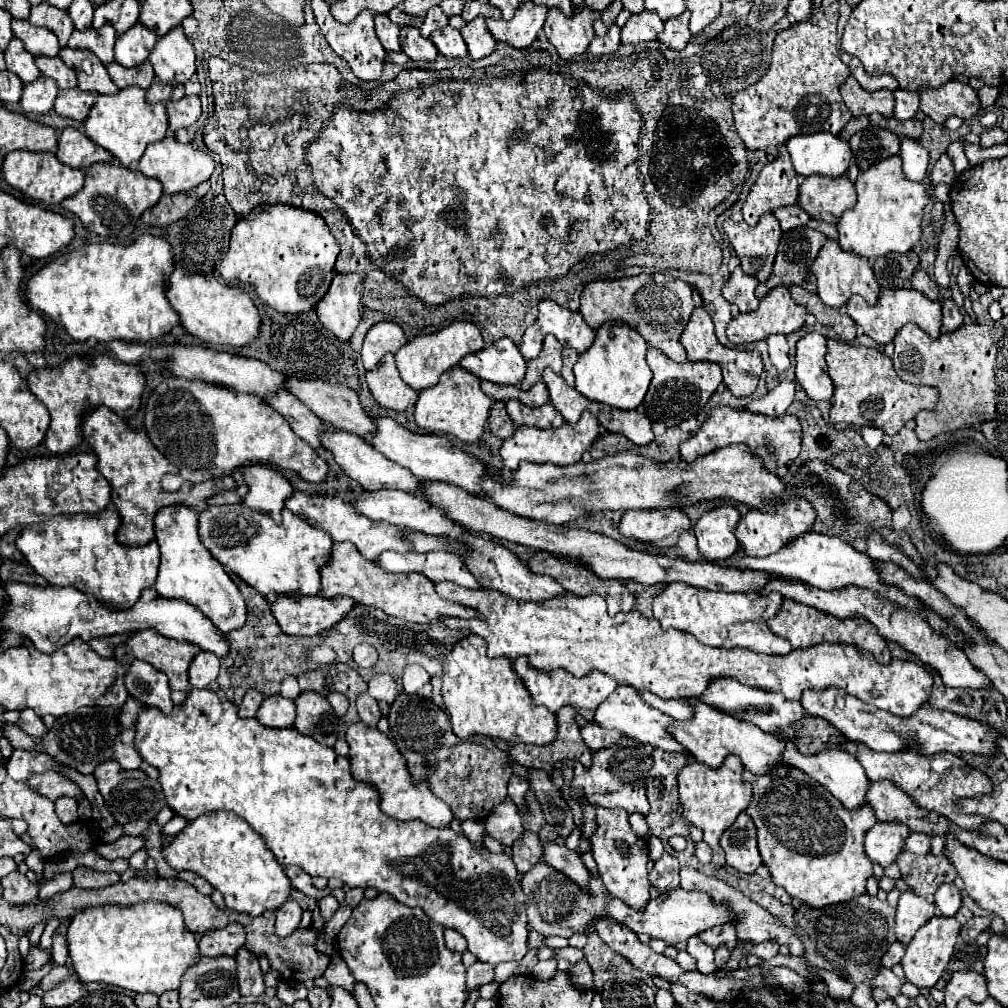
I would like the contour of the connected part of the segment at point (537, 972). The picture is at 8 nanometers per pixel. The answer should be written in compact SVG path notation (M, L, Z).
M549 959L549 961L539 961L539 963L533 967L531 973L533 973L537 979L547 981L547 979L551 979L551 977L557 973L557 961L553 961L553 959Z

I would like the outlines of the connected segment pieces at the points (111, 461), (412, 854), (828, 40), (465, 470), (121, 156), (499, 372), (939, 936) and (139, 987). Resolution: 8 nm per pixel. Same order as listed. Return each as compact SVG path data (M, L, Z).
M95 407L89 413L83 415L81 421L81 431L83 439L91 445L93 453L99 459L97 469L101 475L109 481L111 485L111 503L115 505L119 517L121 517L121 527L117 529L117 541L123 545L141 545L149 543L153 535L153 515L157 509L167 507L167 505L189 505L195 511L203 511L207 507L207 497L215 495L219 491L219 483L207 481L207 483L183 483L177 491L165 491L161 487L161 479L169 473L177 473L177 469L161 455L145 431L137 435L135 429L131 429L117 413L113 413L107 407Z
M191 689L189 697L181 703L175 705L175 709L171 711L171 715L163 715L161 711L157 711L157 707L143 707L139 717L137 717L137 725L135 725L135 747L141 753L143 761L147 761L149 765L157 767L161 773L161 787L163 793L167 797L169 807L183 815L187 821L193 821L201 815L207 813L217 813L217 811L231 811L235 815L239 815L241 819L245 819L267 843L267 847L271 849L271 853L275 855L275 859L281 865L299 865L303 867L309 875L321 875L321 877L339 877L345 885L349 887L373 887L381 893L389 893L395 899L399 899L401 903L409 905L409 907L419 907L425 911L425 915L429 915L437 925L441 927L449 927L455 929L457 933L461 933L467 943L469 943L469 951L473 955L477 955L479 961L497 965L501 961L517 961L527 953L527 913L525 913L525 893L521 889L521 881L519 881L519 873L517 867L511 859L511 855L507 853L491 853L487 847L475 847L463 833L455 833L451 827L431 827L427 823L421 821L399 821L393 819L389 815L385 815L379 807L381 803L381 795L377 791L377 787L365 783L365 781L357 781L351 775L351 763L349 757L341 757L335 753L333 747L325 747L313 739L309 739L309 735L301 735L297 729L287 727L287 729L269 729L263 727L257 719L241 719L237 715L237 707L223 699L217 697L217 693L213 693L211 689Z
M815 9L815 13L807 21L795 23L789 29L777 33L767 73L755 85L743 89L733 97L733 117L737 135L743 139L747 149L761 149L771 155L777 155L777 147L799 133L829 131L833 135L839 135L839 131L851 119L851 113L839 95L839 85L845 77L849 77L849 67L841 61L837 45L837 13L827 15L821 9Z
M371 417L371 421L375 423L377 431L369 435L369 443L383 453L385 457L389 457L391 461L399 463L401 467L409 469L415 477L423 479L423 481L447 481L447 483L455 483L459 487L463 487L465 491L473 493L473 495L483 495L479 481L485 473L485 467L479 459L463 453L459 447L455 447L447 435L419 435L413 433L409 429L405 429L403 425L399 425L395 419L391 417Z
M125 87L115 95L99 95L95 105L89 111L89 117L85 119L85 133L91 141L95 141L97 145L105 147L107 151L111 151L123 167L133 167L145 147L149 143L161 141L167 133L167 111L163 103L151 105L145 99L145 91L141 91L141 87Z
M505 337L495 341L491 347L485 347L473 355L465 355L459 365L479 379L499 385L517 385L527 369L527 363L517 345Z
M933 917L933 919L929 919L915 933L911 943L907 945L905 957L901 959L907 981L911 981L917 987L933 987L941 979L941 975L943 975L943 971L945 971L945 967L953 955L953 947L955 947L959 929L961 929L961 925L955 917Z
M147 901L147 903L135 903L135 905L101 905L101 907L85 907L73 915L67 927L67 949L69 949L69 961L75 969L81 983L101 981L109 985L123 987L127 991L135 993L157 993L177 989L179 979L185 973L191 963L197 963L199 949L195 933L185 929L181 911L173 909L171 905Z

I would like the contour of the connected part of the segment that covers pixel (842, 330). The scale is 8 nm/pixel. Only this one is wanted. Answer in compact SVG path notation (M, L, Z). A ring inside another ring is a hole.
M791 285L789 291L791 291L791 297L793 297L799 305L807 307L807 311L813 313L819 323L831 327L831 329L839 335L839 339L843 339L843 341L849 343L849 341L853 341L853 339L857 337L857 333L855 333L855 323L853 323L853 319L845 313L845 309L835 309L835 307L825 305L817 293L805 291L801 285Z

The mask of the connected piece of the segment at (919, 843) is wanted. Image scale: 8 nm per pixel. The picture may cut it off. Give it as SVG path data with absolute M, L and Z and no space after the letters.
M911 833L905 841L905 849L915 855L927 855L929 853L929 835L925 833Z

